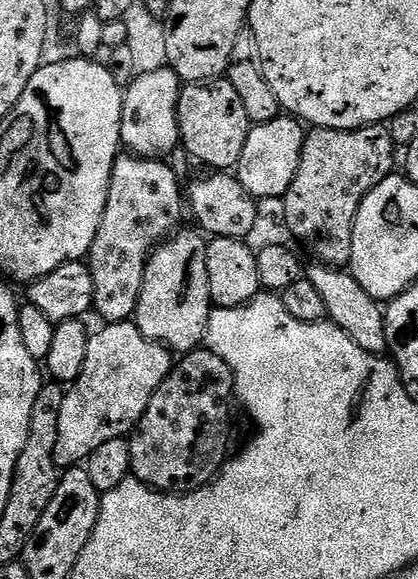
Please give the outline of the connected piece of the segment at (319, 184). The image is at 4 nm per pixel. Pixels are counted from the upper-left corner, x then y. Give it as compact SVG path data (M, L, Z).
M370 124L367 128L357 128L353 132L345 130L333 130L332 128L316 128L312 127L310 131L303 137L303 149L301 150L301 162L297 166L297 174L293 178L293 182L289 186L286 196L282 197L283 216L287 219L287 228L300 240L301 243L307 244L309 251L315 255L314 259L320 264L326 264L330 267L340 270L346 269L351 262L351 247L353 246L353 226L357 218L357 210L361 206L361 202L378 186L378 184L392 175L397 168L397 156L395 160L395 140L391 137L390 127L383 124Z

